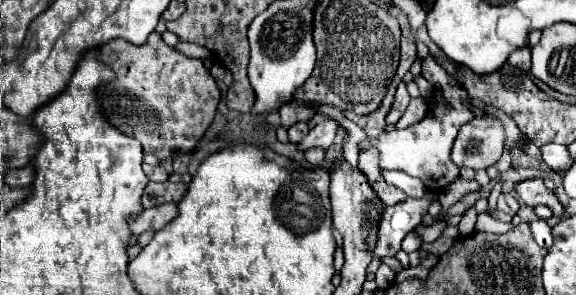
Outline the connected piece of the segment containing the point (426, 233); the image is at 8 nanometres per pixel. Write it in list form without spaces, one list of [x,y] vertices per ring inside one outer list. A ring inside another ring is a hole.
[[[445,221],[437,223],[437,227],[423,227],[423,225],[419,225],[415,231],[423,237],[423,241],[435,241],[435,239],[439,239],[439,237],[443,235],[443,231],[445,231]]]

